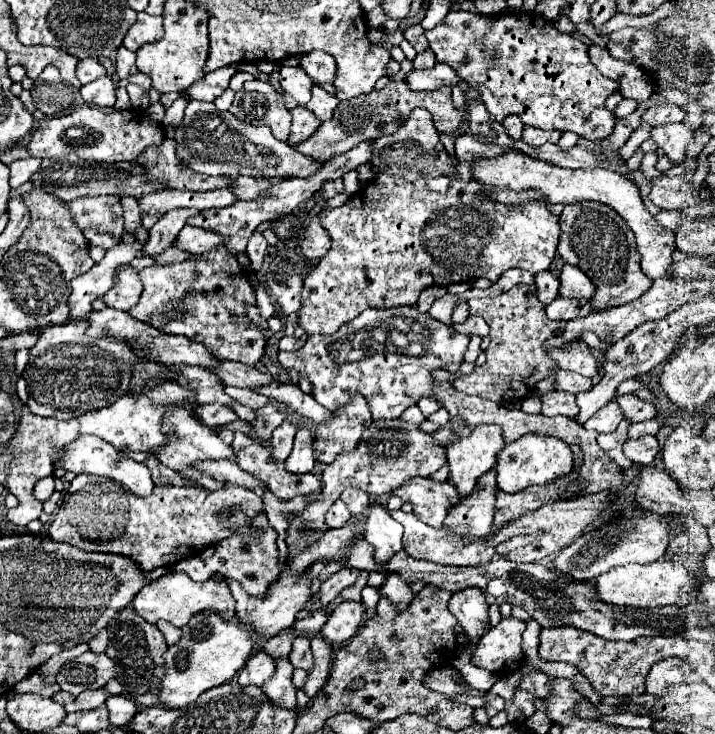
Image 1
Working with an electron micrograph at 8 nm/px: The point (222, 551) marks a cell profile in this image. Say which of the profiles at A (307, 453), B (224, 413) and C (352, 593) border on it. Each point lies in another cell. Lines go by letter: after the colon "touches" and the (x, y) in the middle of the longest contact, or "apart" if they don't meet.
A: apart
B: apart
C: apart

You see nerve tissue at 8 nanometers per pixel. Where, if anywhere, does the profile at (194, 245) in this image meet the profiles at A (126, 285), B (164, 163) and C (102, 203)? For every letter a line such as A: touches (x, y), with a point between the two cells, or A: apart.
A: apart
B: apart
C: apart

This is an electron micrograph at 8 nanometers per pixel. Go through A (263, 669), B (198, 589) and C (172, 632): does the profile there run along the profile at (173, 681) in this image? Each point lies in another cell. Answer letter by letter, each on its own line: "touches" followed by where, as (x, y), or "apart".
A: touches (245, 664)
B: touches (213, 611)
C: touches (179, 638)

